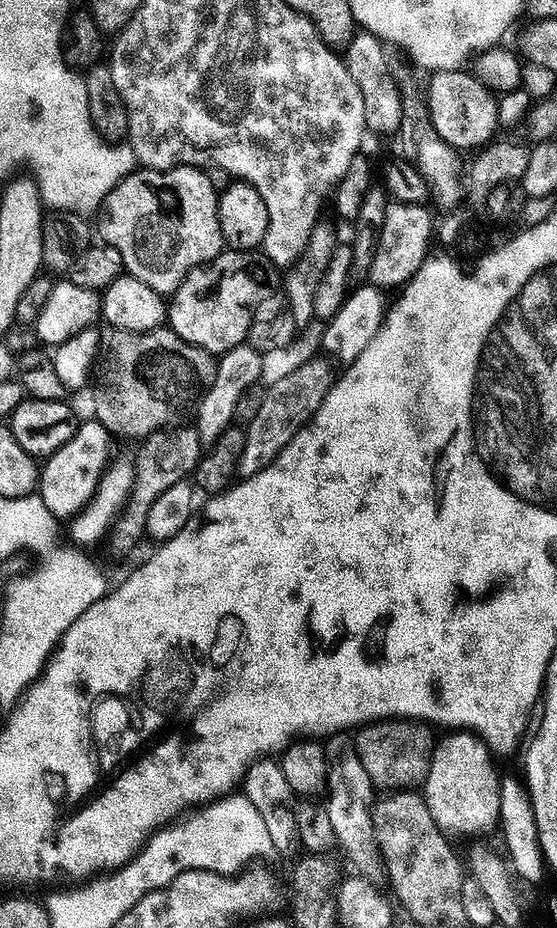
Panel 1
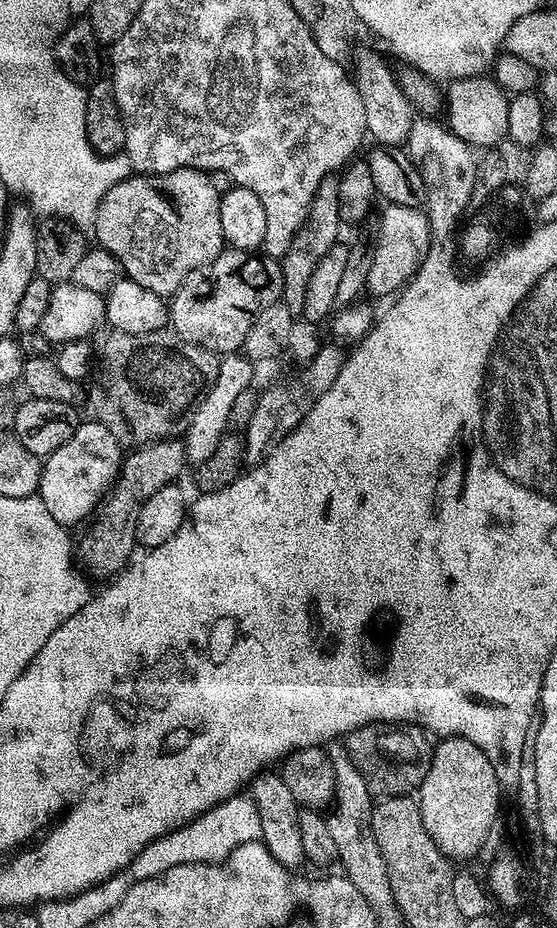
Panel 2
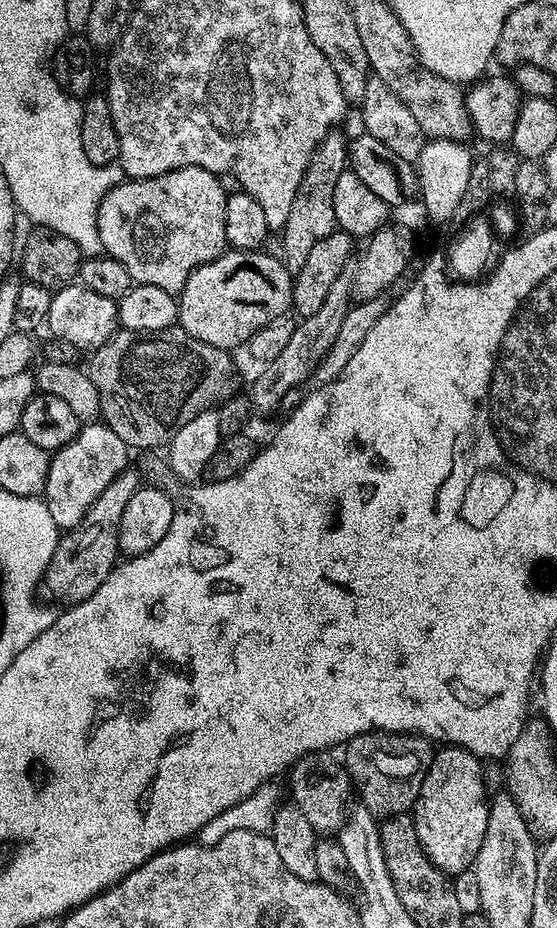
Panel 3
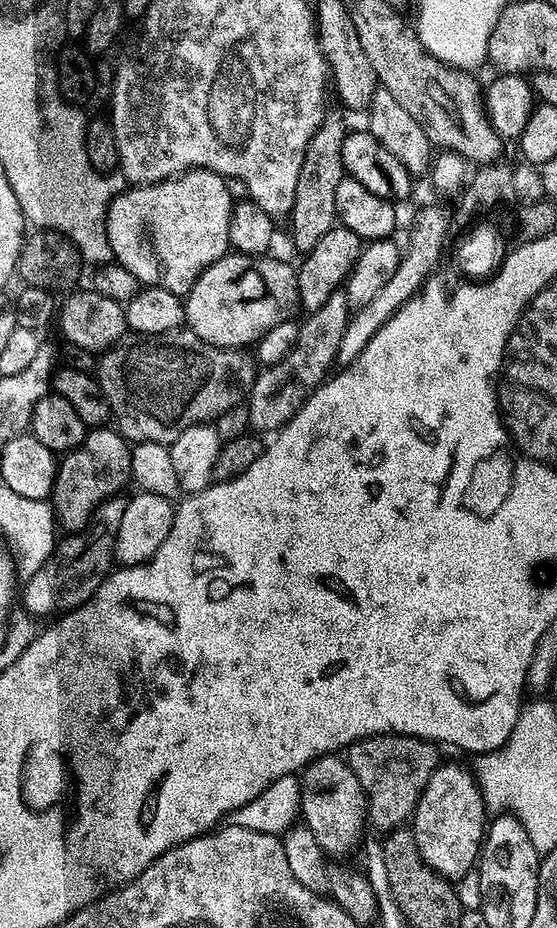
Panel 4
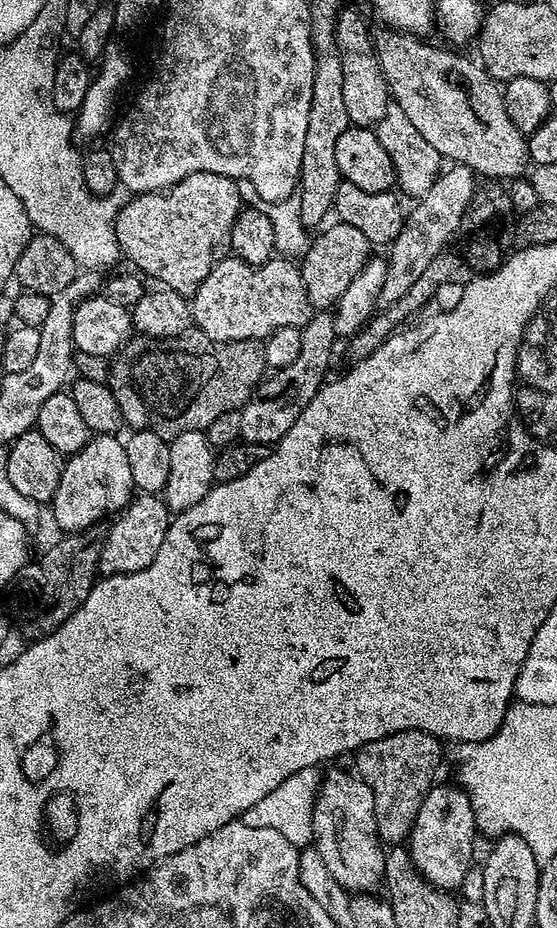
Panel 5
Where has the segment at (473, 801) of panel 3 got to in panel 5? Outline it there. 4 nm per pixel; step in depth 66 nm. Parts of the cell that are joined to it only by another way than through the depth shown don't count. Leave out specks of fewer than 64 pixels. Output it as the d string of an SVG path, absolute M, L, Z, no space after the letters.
M433 786L426 794L406 847L412 856L412 868L418 873L419 879L434 888L453 890L463 885L466 874L473 867L472 839L477 839L478 833L468 795L456 786L440 787Z

